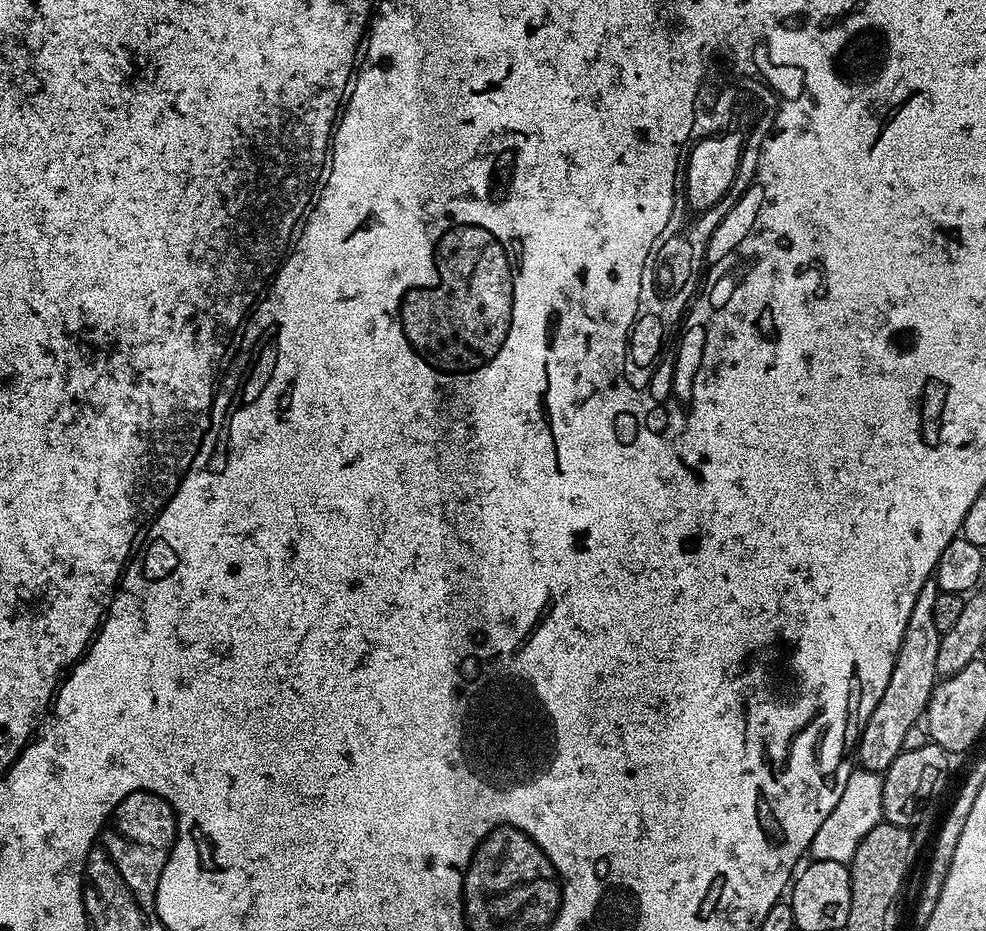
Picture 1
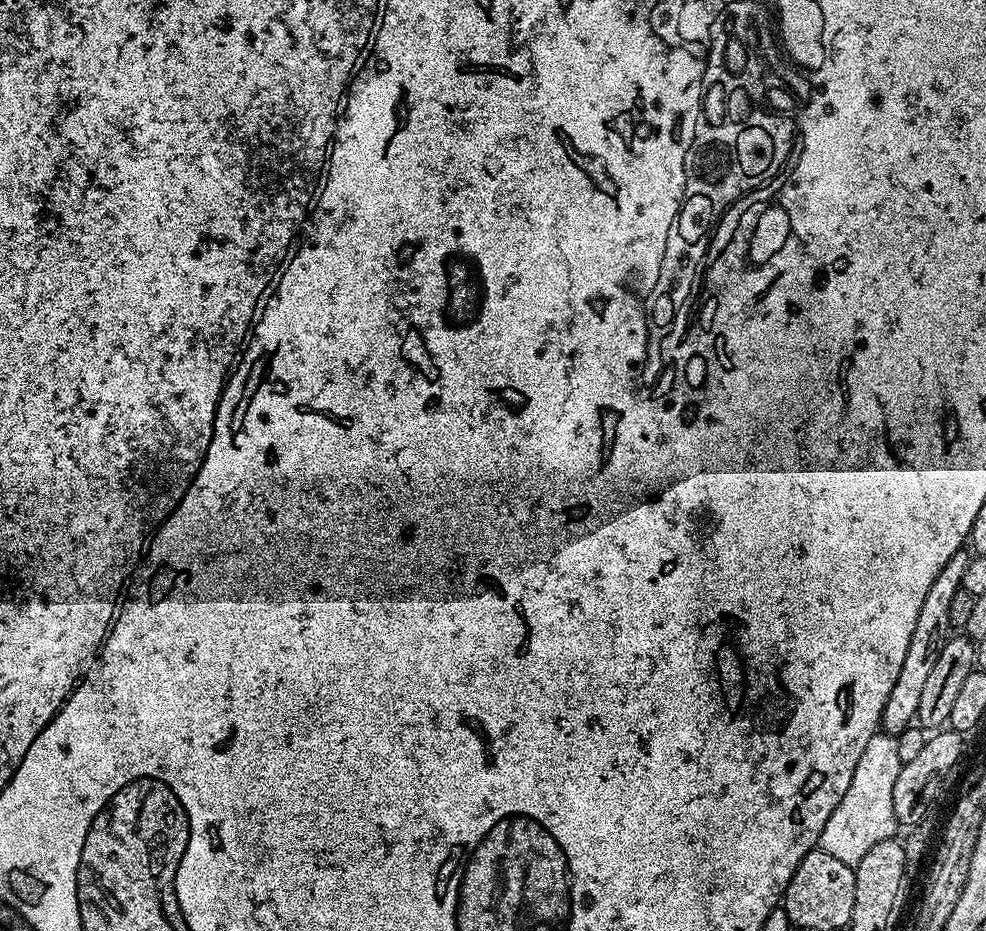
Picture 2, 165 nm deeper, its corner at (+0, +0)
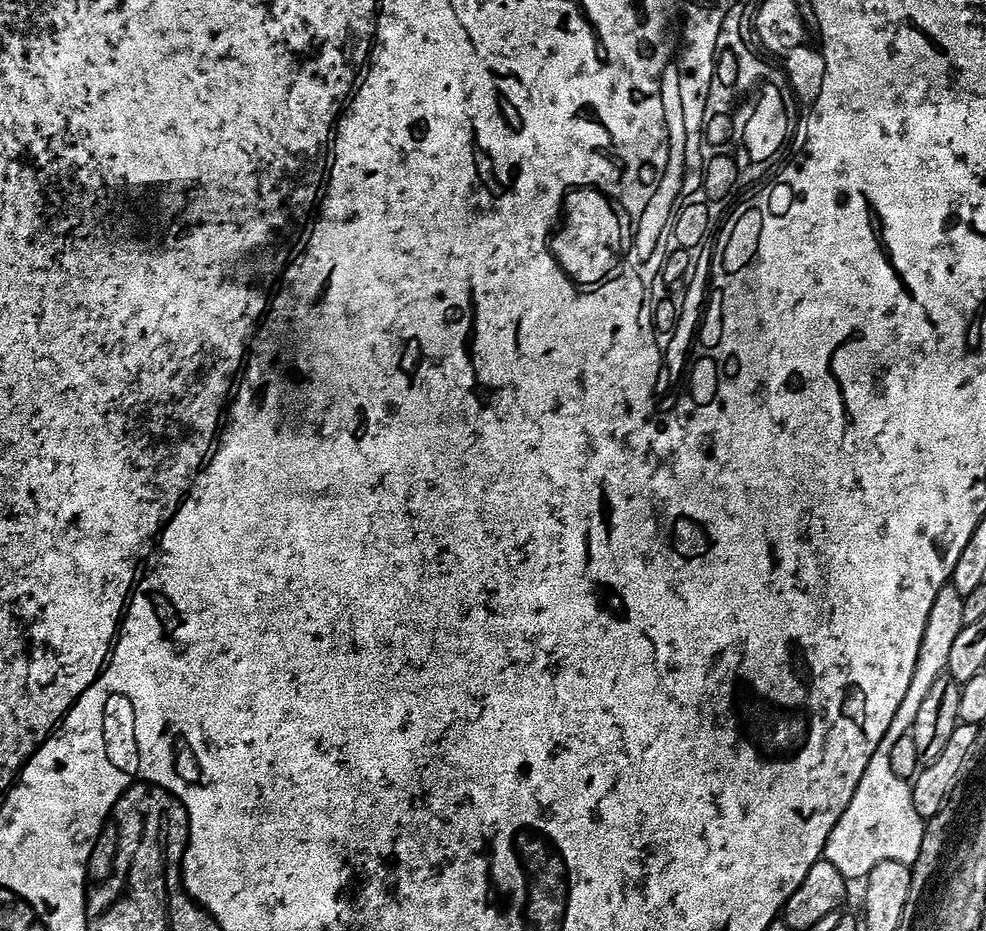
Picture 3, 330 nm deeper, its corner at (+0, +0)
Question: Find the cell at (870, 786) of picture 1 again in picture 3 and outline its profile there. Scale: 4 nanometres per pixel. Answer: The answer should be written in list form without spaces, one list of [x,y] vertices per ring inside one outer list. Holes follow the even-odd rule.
[[[951,582],[944,584],[942,590],[934,597],[934,603],[930,605],[930,615],[926,617],[926,630],[922,630],[922,642],[918,646],[918,662],[914,662],[914,674],[910,678],[910,686],[906,689],[902,703],[898,705],[898,710],[894,718],[890,721],[890,726],[886,734],[882,734],[882,742],[878,742],[878,750],[870,754],[870,762],[866,762],[866,770],[862,770],[862,778],[858,778],[858,786],[854,786],[854,798],[842,810],[842,818],[834,822],[834,830],[830,830],[830,838],[826,838],[823,859],[830,862],[830,866],[838,869],[838,874],[842,874],[845,881],[863,881],[865,876],[878,866],[878,862],[902,862],[911,866],[914,858],[918,858],[918,849],[922,846],[922,834],[924,833],[924,820],[914,810],[914,798],[912,797],[912,785],[909,781],[902,779],[898,774],[894,774],[894,769],[890,766],[890,749],[898,738],[909,735],[914,726],[914,717],[918,715],[918,710],[922,706],[922,698],[930,691],[930,686],[938,682],[938,678],[945,675],[948,663],[950,662],[950,649],[954,638],[958,638],[958,630],[962,630],[962,602],[964,596],[954,590]]]

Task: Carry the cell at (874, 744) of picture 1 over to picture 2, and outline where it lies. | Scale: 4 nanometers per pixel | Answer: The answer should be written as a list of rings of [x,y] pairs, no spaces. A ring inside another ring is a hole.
[[[967,551],[956,552],[954,558],[942,566],[938,578],[934,578],[922,602],[922,610],[918,610],[918,622],[914,622],[914,634],[910,634],[910,646],[902,661],[902,670],[898,670],[898,682],[894,682],[894,690],[890,690],[890,698],[886,698],[886,706],[880,715],[880,728],[890,736],[897,737],[907,728],[913,727],[924,685],[934,670],[934,662],[938,662],[938,654],[942,654],[942,646],[953,631],[950,626],[950,605],[954,594],[958,594],[958,590],[964,586],[969,559]]]

